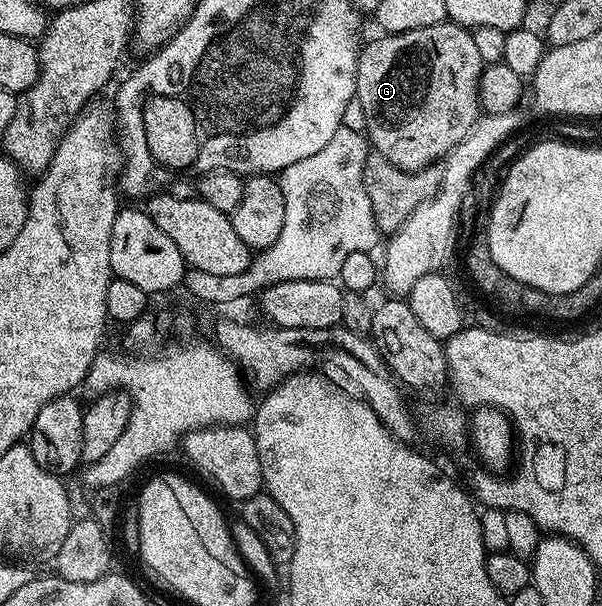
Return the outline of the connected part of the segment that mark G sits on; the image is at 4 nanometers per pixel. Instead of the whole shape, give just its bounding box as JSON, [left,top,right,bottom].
[356,20,486,170]

